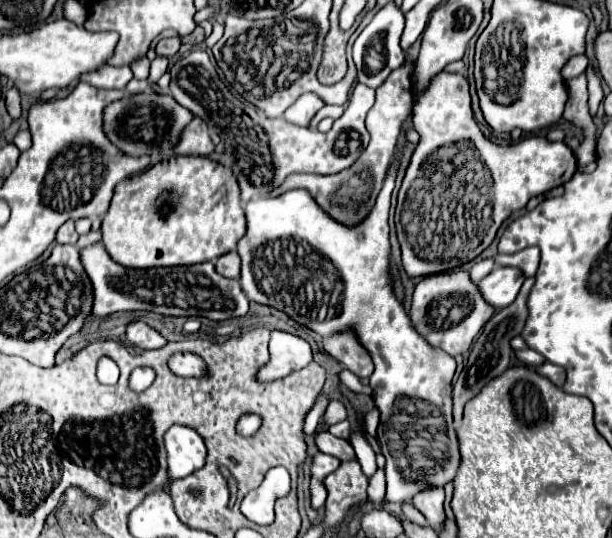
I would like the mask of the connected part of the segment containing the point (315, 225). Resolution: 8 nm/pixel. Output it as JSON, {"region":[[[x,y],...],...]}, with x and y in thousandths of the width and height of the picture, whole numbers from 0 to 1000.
{"region":[[[670,219],[657,230],[650,271],[634,312],[627,346],[614,368],[605,398],[582,420],[565,420],[533,398],[503,353],[474,353],[451,368],[415,368],[402,379],[405,428],[389,450],[386,468],[395,480],[395,539],[422,565],[448,569],[480,591],[487,602],[536,628],[556,617],[578,617],[585,636],[601,651],[611,673],[611,695],[605,699],[608,743],[621,762],[618,818],[631,851],[631,933],[670,933],[683,914],[699,907],[719,907],[742,892],[752,866],[752,833],[739,773],[739,703],[745,673],[739,662],[706,651],[693,628],[673,613],[667,584],[657,561],[647,554],[637,513],[637,450],[634,450],[634,387],[641,353],[663,271],[663,245]]]}

